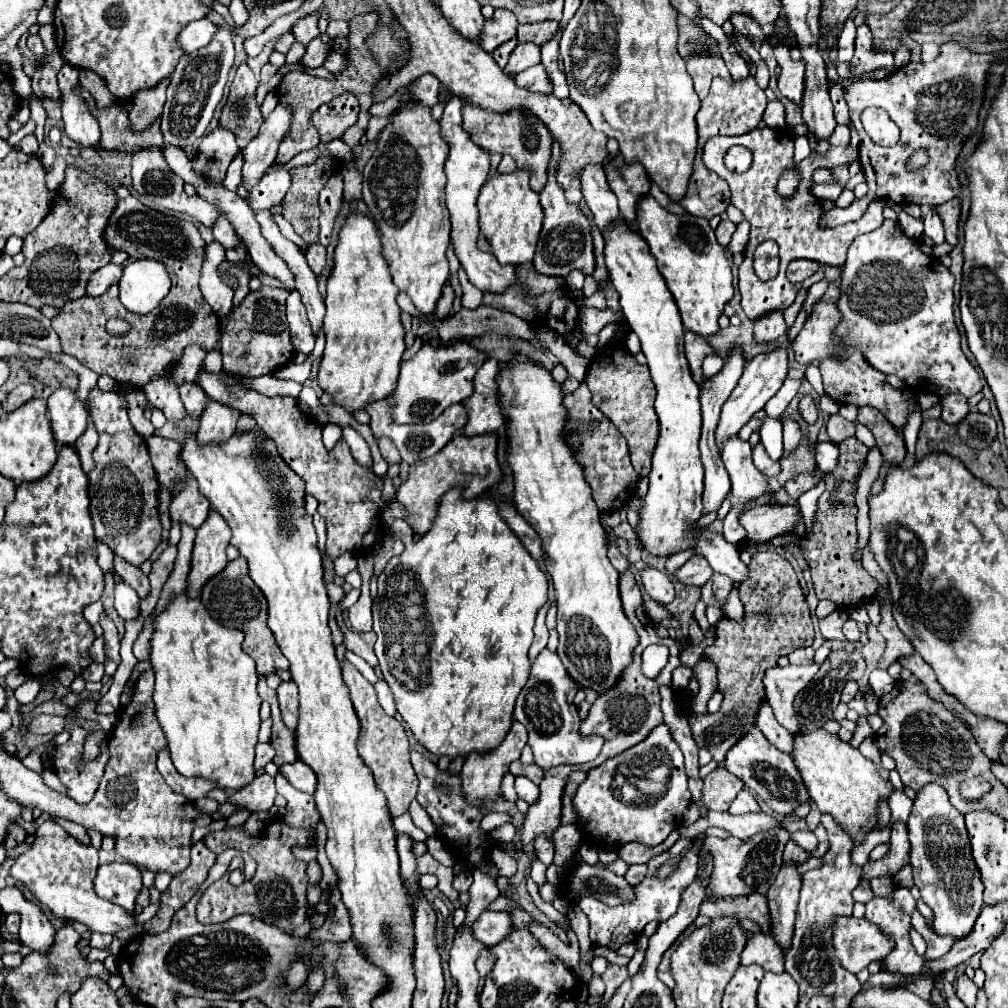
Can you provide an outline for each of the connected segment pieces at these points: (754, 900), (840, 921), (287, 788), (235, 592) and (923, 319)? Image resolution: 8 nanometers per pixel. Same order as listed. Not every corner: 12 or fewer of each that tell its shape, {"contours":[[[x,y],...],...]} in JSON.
{"contours":[[[758,893],[704,899],[700,915],[752,919],[772,933],[768,901]],[[834,917],[836,959],[850,973],[882,961],[894,941],[874,923]],[[278,771],[276,789],[288,801],[290,827],[316,827],[314,797],[294,789]],[[244,557],[202,587],[222,625],[242,629],[258,673],[288,669]],[[896,221],[848,249],[836,333],[914,393],[982,391],[952,273]]]}

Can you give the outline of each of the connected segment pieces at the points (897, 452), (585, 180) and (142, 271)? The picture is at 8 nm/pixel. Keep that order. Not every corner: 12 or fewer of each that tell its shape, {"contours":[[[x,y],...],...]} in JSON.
{"contours":[[[860,407],[858,421],[872,429],[884,461],[900,465],[904,439],[874,407]],[[600,165],[580,171],[582,197],[604,231],[620,217]],[[154,259],[126,265],[122,305],[154,311],[170,291],[166,267]]]}

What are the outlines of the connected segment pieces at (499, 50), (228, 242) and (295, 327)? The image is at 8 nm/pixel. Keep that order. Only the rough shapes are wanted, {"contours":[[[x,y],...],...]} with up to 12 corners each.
{"contours":[[[510,39],[492,51],[498,65],[506,65],[516,47],[516,39]],[[224,215],[214,221],[212,233],[226,249],[238,243]],[[298,291],[286,299],[294,349],[308,355],[312,335]]]}

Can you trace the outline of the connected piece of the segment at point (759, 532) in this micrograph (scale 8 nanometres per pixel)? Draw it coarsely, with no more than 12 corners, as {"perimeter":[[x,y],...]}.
{"perimeter":[[792,505],[740,511],[748,541],[762,543],[794,531]]}

